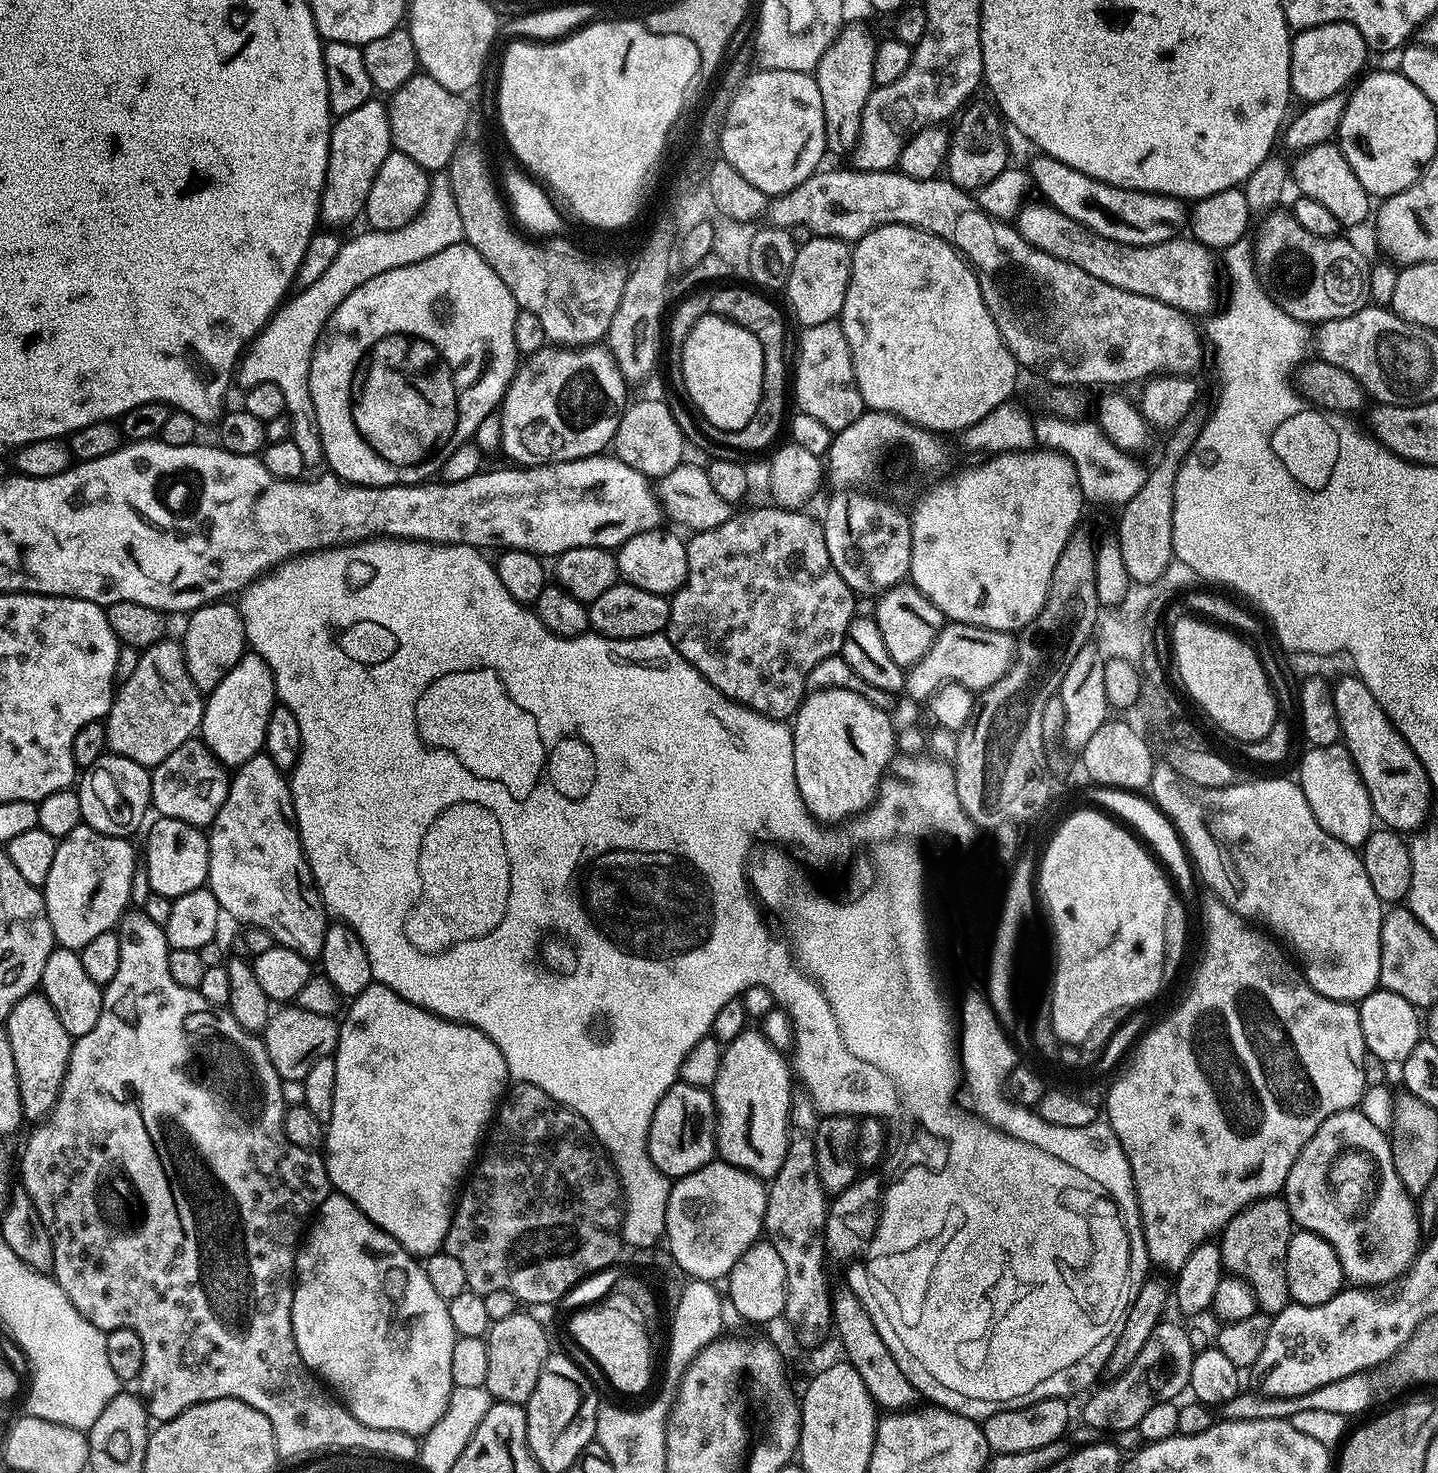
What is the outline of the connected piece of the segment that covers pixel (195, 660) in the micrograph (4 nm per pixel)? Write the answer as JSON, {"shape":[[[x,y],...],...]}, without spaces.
{"shape":[[[213,602],[204,604],[187,617],[188,629],[184,632],[182,647],[186,670],[201,694],[213,692],[226,678],[230,669],[244,657],[248,639],[244,629],[244,619],[239,607],[232,602]]]}

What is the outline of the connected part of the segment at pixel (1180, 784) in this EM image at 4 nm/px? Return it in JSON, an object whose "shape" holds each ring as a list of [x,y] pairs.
{"shape":[[[1156,762],[1152,766],[1150,799],[1168,816],[1169,822],[1176,828],[1203,887],[1205,884],[1212,891],[1209,893],[1215,899],[1221,900],[1230,910],[1237,912],[1243,920],[1256,926],[1263,926],[1277,941],[1283,942],[1289,949],[1292,947],[1300,955],[1299,967],[1303,971],[1305,980],[1315,992],[1331,1000],[1359,1002],[1366,999],[1371,992],[1377,991],[1380,982],[1380,951],[1382,950],[1382,922],[1386,911],[1385,905],[1380,903],[1378,894],[1374,894],[1374,886],[1370,886],[1370,877],[1366,874],[1366,866],[1361,853],[1355,848],[1338,842],[1338,838],[1326,834],[1326,830],[1318,826],[1318,818],[1314,818],[1314,810],[1310,810],[1304,792],[1295,779],[1248,780],[1245,784],[1237,782],[1225,788],[1203,788],[1184,778],[1171,762],[1164,762],[1164,764]]]}

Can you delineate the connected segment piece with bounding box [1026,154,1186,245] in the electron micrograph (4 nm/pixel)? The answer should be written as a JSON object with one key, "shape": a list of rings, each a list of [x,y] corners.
{"shape":[[[1036,154],[1026,171],[1031,183],[1041,192],[1043,199],[1066,218],[1074,218],[1082,226],[1110,238],[1114,242],[1127,244],[1161,244],[1175,240],[1186,224],[1186,208],[1174,196],[1162,196],[1159,192],[1139,192],[1133,188],[1119,188],[1101,180],[1090,178],[1066,162],[1058,162],[1052,156]]]}

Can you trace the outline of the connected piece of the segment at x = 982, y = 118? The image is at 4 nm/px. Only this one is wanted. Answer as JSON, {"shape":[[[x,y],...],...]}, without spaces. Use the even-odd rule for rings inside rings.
{"shape":[[[976,98],[959,113],[956,129],[950,132],[948,154],[945,158],[947,179],[967,192],[975,192],[1008,166],[1008,144],[1004,134],[1005,121],[987,99]]]}

